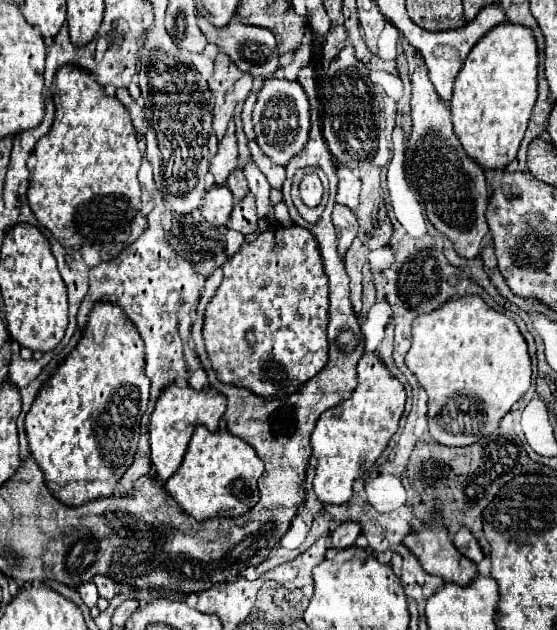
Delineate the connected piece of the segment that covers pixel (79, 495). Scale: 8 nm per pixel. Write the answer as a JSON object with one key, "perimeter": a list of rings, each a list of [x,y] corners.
{"perimeter":[[[95,303],[87,327],[75,351],[59,365],[57,373],[43,385],[25,417],[29,451],[45,475],[45,485],[65,505],[83,505],[111,497],[123,473],[131,467],[139,441],[139,423],[147,409],[149,379],[145,375],[143,339],[115,303]]]}

